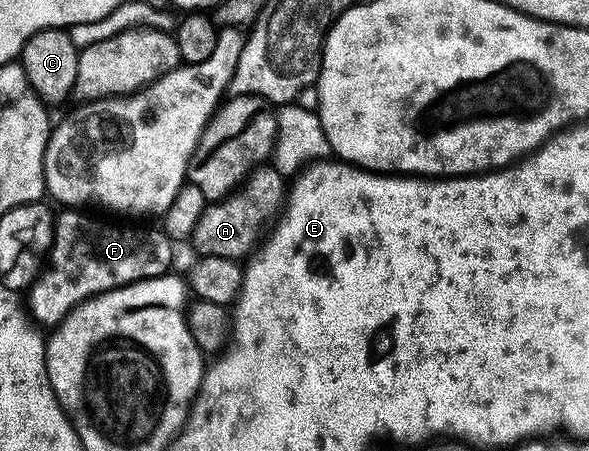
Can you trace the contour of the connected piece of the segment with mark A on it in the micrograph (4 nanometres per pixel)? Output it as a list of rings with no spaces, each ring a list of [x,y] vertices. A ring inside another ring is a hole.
[[[264,164],[252,170],[233,193],[208,205],[201,220],[197,222],[193,235],[193,243],[195,242],[196,248],[200,250],[198,253],[203,256],[246,259],[260,245],[265,234],[263,225],[270,218],[275,220],[283,214],[288,193],[288,179],[281,171],[276,170],[274,165]]]

